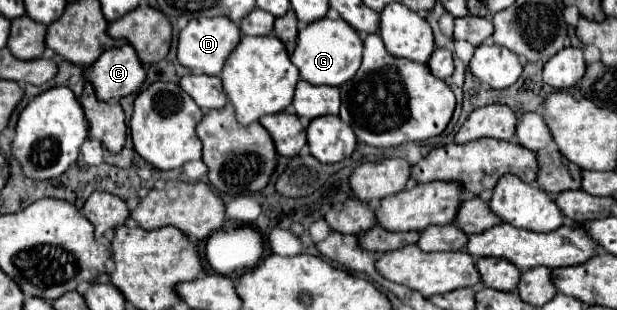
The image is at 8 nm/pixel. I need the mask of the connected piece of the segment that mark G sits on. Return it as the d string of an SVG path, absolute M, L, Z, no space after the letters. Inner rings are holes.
M321 18L311 24L307 24L303 30L299 30L297 38L297 48L291 54L291 62L299 68L299 74L305 82L309 84L331 84L339 86L353 78L353 74L361 66L361 52L363 52L363 42L345 20L337 18Z

